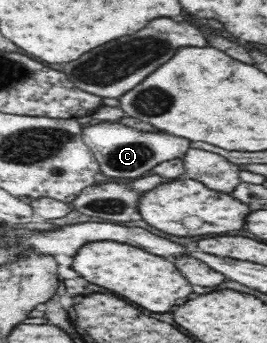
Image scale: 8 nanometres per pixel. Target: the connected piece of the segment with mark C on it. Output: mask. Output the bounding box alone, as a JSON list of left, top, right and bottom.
[82,122,189,179]

